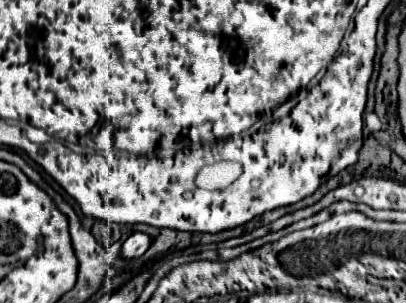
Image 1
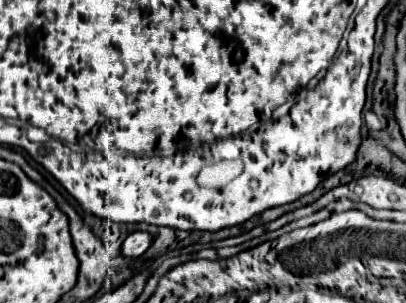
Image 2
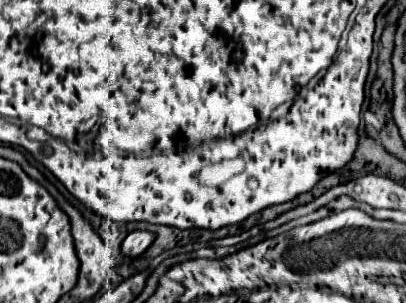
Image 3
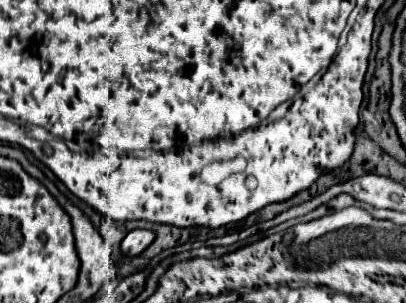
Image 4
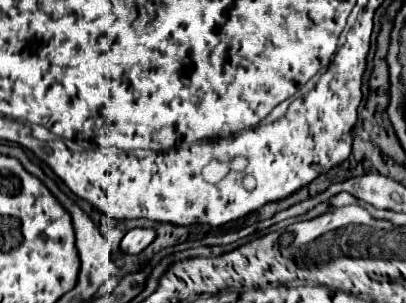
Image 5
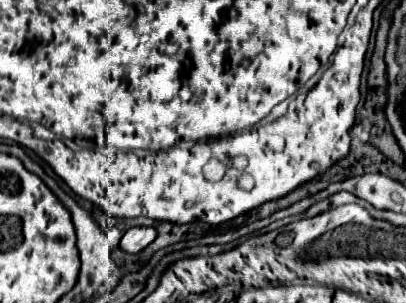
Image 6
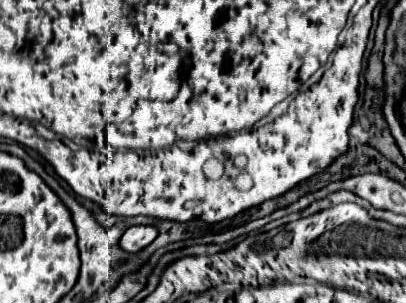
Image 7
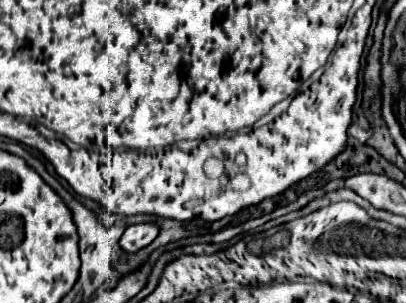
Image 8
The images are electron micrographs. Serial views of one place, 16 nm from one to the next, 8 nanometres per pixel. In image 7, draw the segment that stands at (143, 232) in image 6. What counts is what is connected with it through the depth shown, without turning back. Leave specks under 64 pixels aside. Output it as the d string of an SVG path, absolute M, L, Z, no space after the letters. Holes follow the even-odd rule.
M140 224L140 226L130 226L124 236L120 238L120 246L126 252L138 252L146 248L154 238L158 236L158 228L152 224Z

